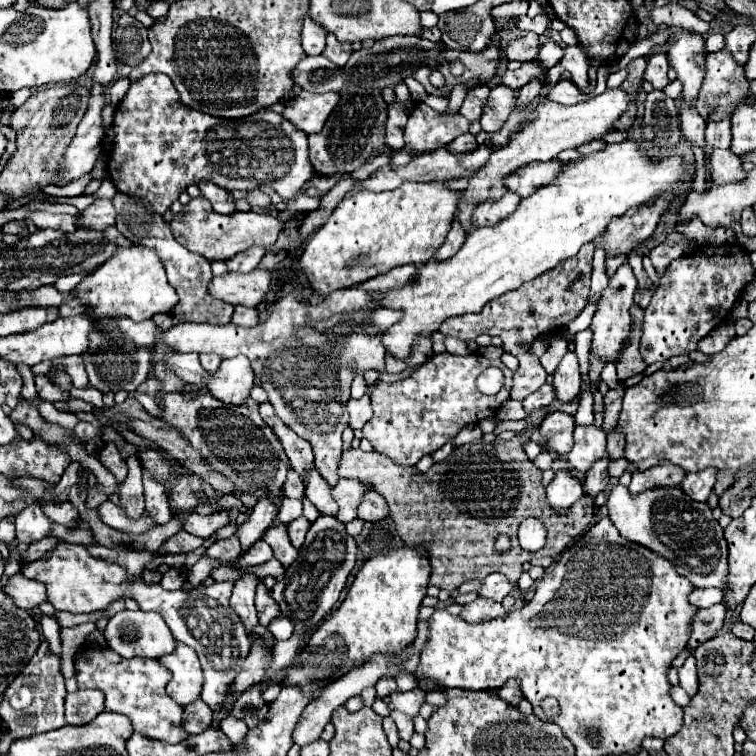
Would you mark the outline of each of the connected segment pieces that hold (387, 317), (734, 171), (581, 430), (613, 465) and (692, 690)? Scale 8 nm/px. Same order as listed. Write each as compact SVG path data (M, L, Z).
M377 307L371 311L371 325L375 325L377 329L385 331L389 329L393 323L397 323L401 319L403 311L401 309L387 309L387 307Z
M713 149L707 157L707 167L711 173L713 185L725 185L729 181L741 181L741 177L745 177L739 157L733 155L731 151Z
M577 425L573 439L575 443L567 453L567 459L577 471L585 473L585 469L589 469L589 465L597 461L601 453L605 453L605 431L597 425Z
M627 457L613 459L613 461L609 463L609 475L611 475L611 477L621 477L621 475L627 471L627 465L629 465Z
M689 655L683 663L683 667L679 669L679 685L693 697L699 691L699 681L697 681L697 665L695 665L695 657Z

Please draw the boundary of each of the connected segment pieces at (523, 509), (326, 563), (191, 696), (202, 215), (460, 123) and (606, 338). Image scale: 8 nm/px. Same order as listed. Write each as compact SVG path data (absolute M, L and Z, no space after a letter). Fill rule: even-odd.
M541 407L531 411L525 421L529 423L529 427L521 433L517 433L513 439L509 441L501 441L495 439L493 443L487 441L475 441L469 445L461 445L455 447L453 453L441 461L435 463L427 473L419 473L417 469L401 469L399 465L395 465L393 461L389 461L389 457L371 451L365 453L361 449L351 449L351 451L343 451L341 459L339 459L339 477L343 479L357 479L361 483L371 485L379 495L385 497L387 505L389 505L389 517L395 521L397 533L401 535L405 545L417 545L417 543L425 543L427 545L427 553L431 559L431 585L437 585L439 589L447 589L447 591L455 591L463 581L467 579L485 579L489 573L505 573L509 577L509 581L519 581L519 575L523 573L521 565L525 561L531 561L533 557L557 557L565 547L569 547L579 535L583 535L593 519L593 497L583 495L581 501L577 501L577 505L573 505L573 509L569 509L569 513L563 515L555 515L551 513L547 501L545 501L545 489L541 487L541 471L527 459L525 453L525 443L529 441L529 435L533 433L533 429L537 429L541 425L541 421L545 419L545 415L551 411L551 407ZM525 517L537 517L543 521L543 525L547 527L547 543L543 549L529 553L523 551L519 547L517 541L517 527ZM499 533L507 533L511 537L511 549L505 553L499 553L493 547L493 541Z
M321 515L313 529L307 533L305 543L299 549L299 557L287 567L281 581L275 583L271 589L271 597L279 603L281 613L285 617L301 617L301 623L295 623L295 633L287 641L277 641L275 649L271 653L271 663L265 669L265 677L273 677L273 673L285 671L293 665L295 655L299 651L299 645L309 629L319 625L335 607L339 593L343 591L347 577L357 561L357 545L355 539L345 531L345 525L341 525L335 517Z
M175 643L175 651L169 655L159 657L161 665L165 665L173 677L167 683L167 693L179 703L179 705L189 705L195 701L201 693L201 665L197 659L197 653L183 645Z
M203 195L183 205L181 213L173 215L171 219L171 231L175 241L187 247L189 251L197 251L209 261L231 259L239 251L245 251L253 245L265 245L269 249L277 241L283 225L285 223L279 217L269 213L257 213L257 211L235 211L231 215L223 215L215 211L207 213L207 199Z
M417 103L405 127L405 149L417 155L445 147L467 127L469 121L459 113L439 113L427 103Z
M623 263L613 277L609 277L609 283L605 287L605 291L601 293L601 299L597 301L597 311L593 315L591 321L591 329L593 329L593 343L591 349L593 353L597 353L599 357L609 357L609 361L615 361L623 339L629 335L629 325L631 325L631 305L633 305L633 295L637 291L637 279L633 275L633 269Z

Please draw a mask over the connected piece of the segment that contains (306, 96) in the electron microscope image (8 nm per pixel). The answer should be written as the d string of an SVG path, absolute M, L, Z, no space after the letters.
M301 91L291 105L285 107L283 115L293 121L305 133L319 133L325 119L331 115L331 109L339 103L339 93L311 93Z

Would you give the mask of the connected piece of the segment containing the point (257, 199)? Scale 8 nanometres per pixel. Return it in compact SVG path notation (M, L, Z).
M257 187L257 189L247 191L245 199L247 199L247 201L249 201L249 205L253 205L253 207L265 207L265 205L269 205L269 203L271 203L271 197L269 197L267 193L263 193L259 187Z

